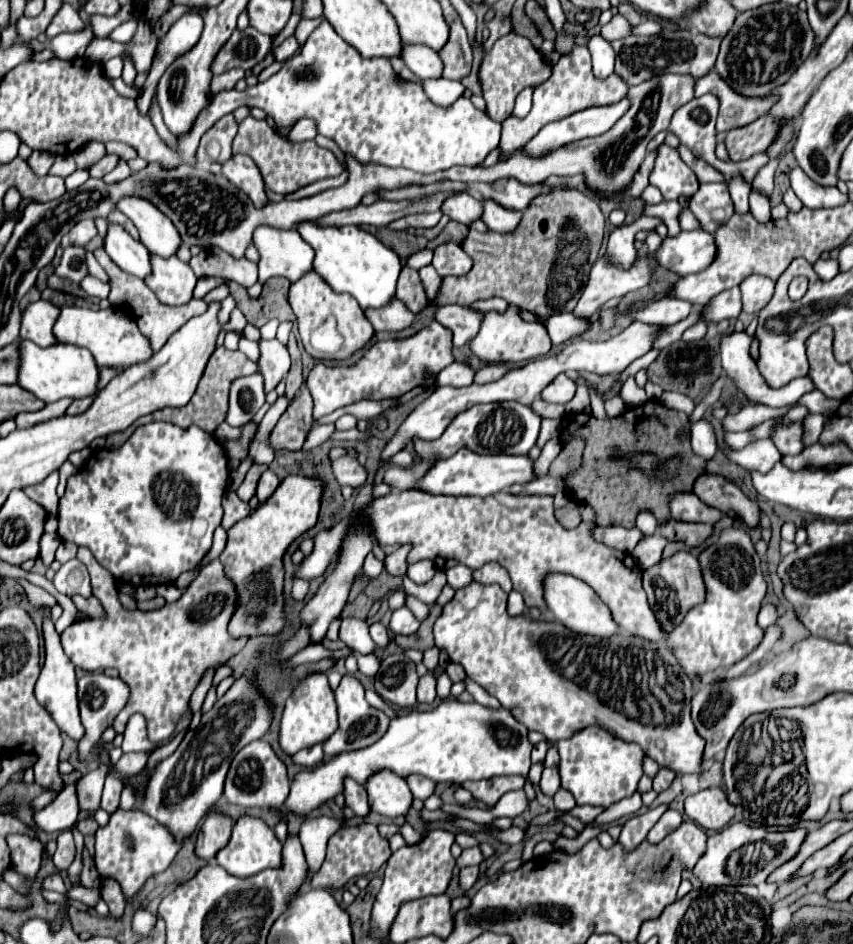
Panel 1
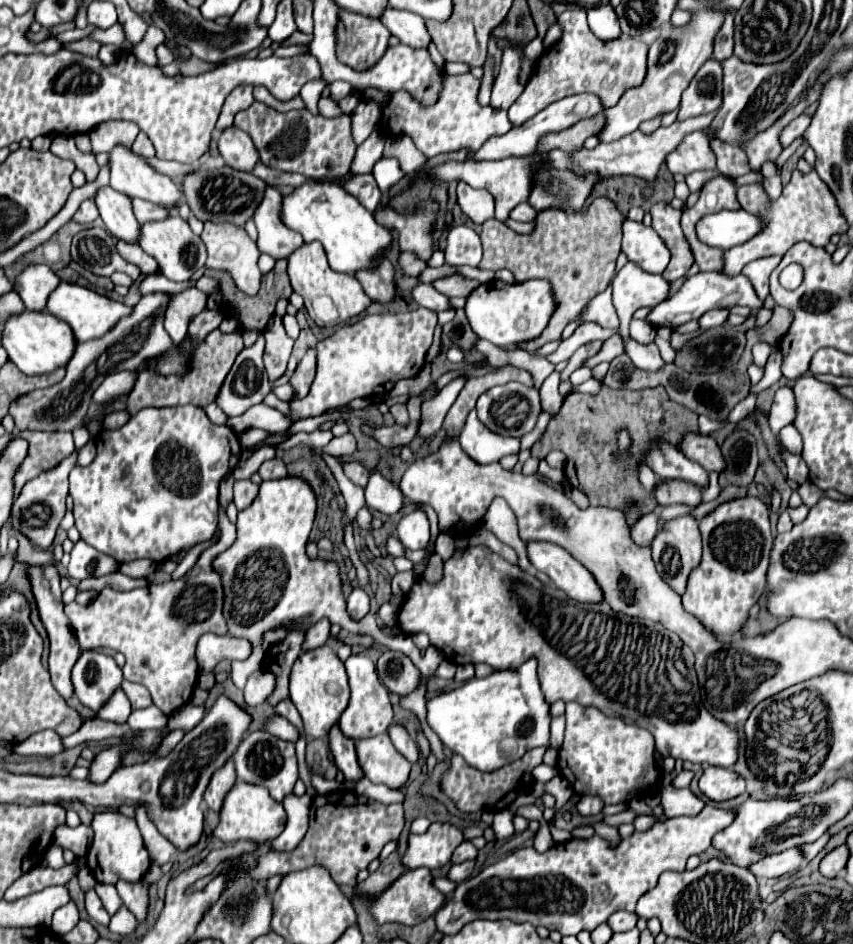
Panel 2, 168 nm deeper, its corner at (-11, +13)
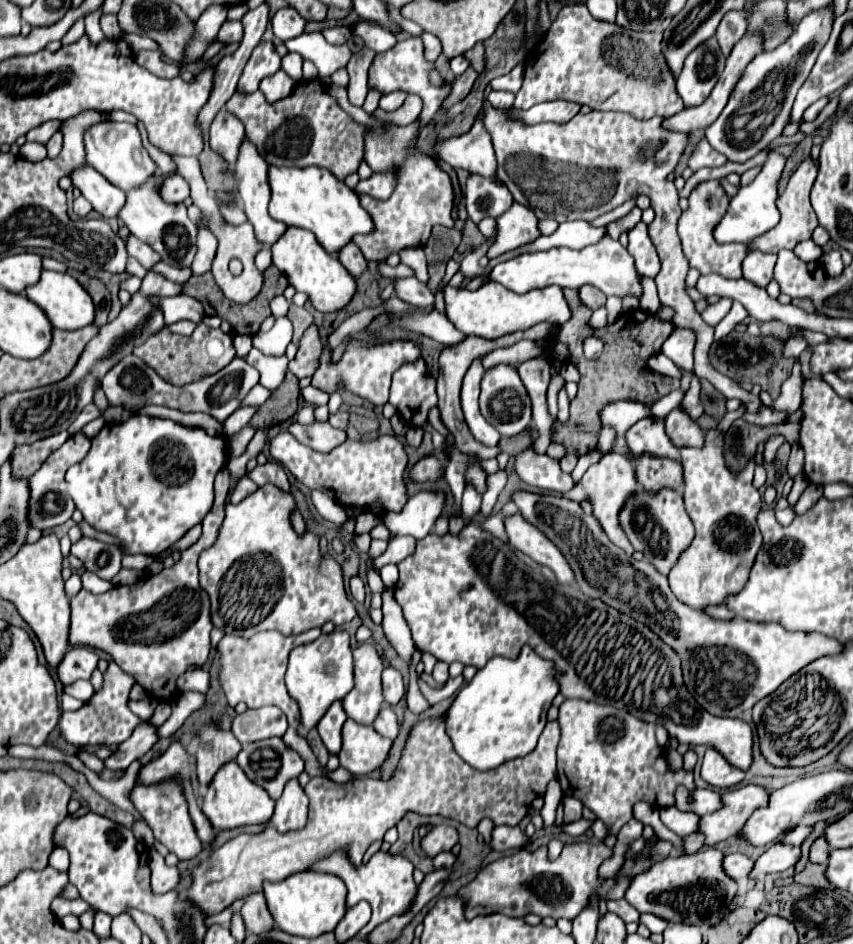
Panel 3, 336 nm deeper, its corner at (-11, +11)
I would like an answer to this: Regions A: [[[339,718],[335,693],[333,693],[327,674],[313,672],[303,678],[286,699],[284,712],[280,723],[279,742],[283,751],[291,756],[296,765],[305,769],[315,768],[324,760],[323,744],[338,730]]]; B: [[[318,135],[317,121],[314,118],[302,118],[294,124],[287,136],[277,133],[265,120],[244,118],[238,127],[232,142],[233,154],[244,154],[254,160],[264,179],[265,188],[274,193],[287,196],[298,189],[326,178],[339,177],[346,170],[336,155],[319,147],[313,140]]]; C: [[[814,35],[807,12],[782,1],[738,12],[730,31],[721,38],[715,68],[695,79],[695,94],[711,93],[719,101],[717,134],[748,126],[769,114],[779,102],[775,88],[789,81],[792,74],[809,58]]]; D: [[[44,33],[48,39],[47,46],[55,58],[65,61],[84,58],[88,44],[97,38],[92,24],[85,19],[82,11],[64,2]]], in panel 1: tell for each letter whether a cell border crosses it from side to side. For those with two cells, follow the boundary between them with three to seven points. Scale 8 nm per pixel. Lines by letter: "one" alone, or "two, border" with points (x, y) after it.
A: two, border (321, 743), (300, 748), (291, 756)
B: two, border (286, 137), (294, 141), (312, 140)
C: two, border (714, 69), (734, 90), (741, 94), (763, 95), (773, 93)
D: two, border (86, 20), (79, 30), (57, 34), (48, 41)

